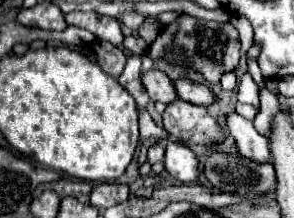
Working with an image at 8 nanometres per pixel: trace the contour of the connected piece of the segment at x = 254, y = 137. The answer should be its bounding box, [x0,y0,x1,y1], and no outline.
[226,113,270,163]

